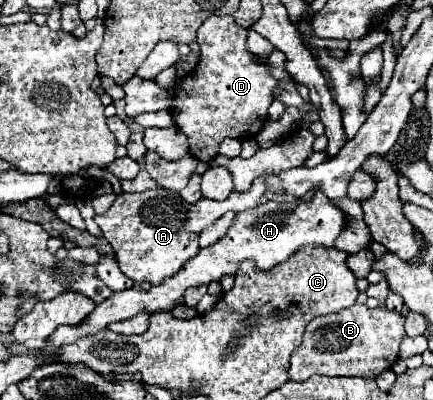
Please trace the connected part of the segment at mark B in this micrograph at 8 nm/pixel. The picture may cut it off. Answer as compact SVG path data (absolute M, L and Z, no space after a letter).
M353 304L345 310L339 310L337 314L327 314L311 320L307 324L301 346L291 356L291 368L289 376L295 382L305 382L307 378L321 374L321 376L361 376L361 378L377 378L383 370L391 368L399 360L399 346L405 336L403 330L405 316L391 312L387 308L367 308L365 304Z

